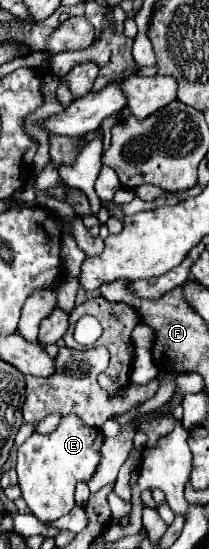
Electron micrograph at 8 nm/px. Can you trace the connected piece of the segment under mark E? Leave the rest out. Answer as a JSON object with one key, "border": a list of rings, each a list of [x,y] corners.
{"border":[[[75,414],[61,416],[59,426],[51,434],[33,432],[23,446],[17,448],[17,476],[19,488],[31,512],[43,522],[53,522],[75,506],[75,486],[89,482],[101,464],[103,446],[101,428],[87,426]]]}

